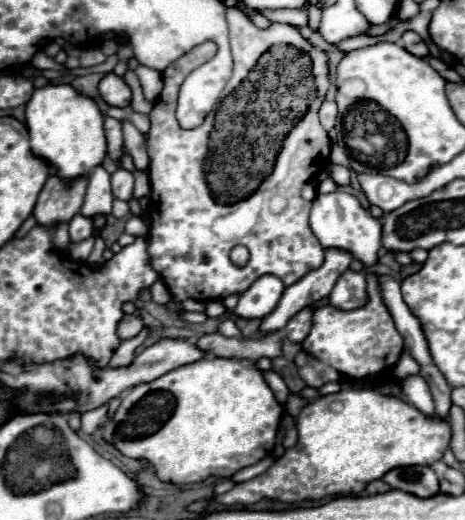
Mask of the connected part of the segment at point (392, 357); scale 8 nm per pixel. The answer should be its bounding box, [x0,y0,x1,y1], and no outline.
[302,273,404,397]

